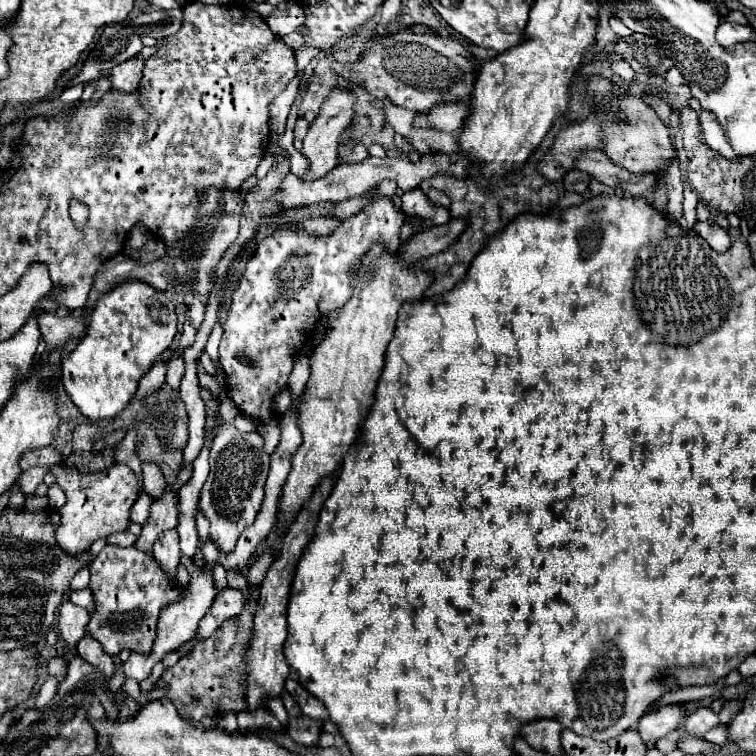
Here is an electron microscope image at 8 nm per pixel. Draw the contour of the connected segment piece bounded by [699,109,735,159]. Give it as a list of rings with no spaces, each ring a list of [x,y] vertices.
[[[703,109],[703,111],[699,113],[699,119],[701,119],[701,127],[703,127],[703,133],[705,133],[707,143],[709,143],[717,153],[721,153],[723,157],[727,157],[727,159],[735,159],[735,153],[733,153],[731,145],[727,143],[727,137],[725,137],[721,125],[717,125],[715,115]]]

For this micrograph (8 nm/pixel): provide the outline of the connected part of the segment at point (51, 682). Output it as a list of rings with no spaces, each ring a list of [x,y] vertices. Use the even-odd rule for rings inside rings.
[[[49,677],[40,688],[36,697],[36,707],[41,708],[47,705],[57,693],[60,682],[55,677]]]

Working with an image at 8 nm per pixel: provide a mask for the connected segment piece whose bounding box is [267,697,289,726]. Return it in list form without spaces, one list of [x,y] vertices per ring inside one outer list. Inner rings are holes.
[[[269,698],[267,700],[267,707],[270,709],[270,712],[274,714],[274,716],[283,724],[283,726],[286,726],[289,720],[289,715],[285,710],[282,698]]]

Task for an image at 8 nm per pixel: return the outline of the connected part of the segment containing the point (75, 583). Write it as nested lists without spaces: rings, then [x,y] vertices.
[[[89,566],[80,569],[76,574],[75,577],[71,580],[69,589],[71,591],[80,590],[86,588],[89,585],[90,581],[90,571]]]

